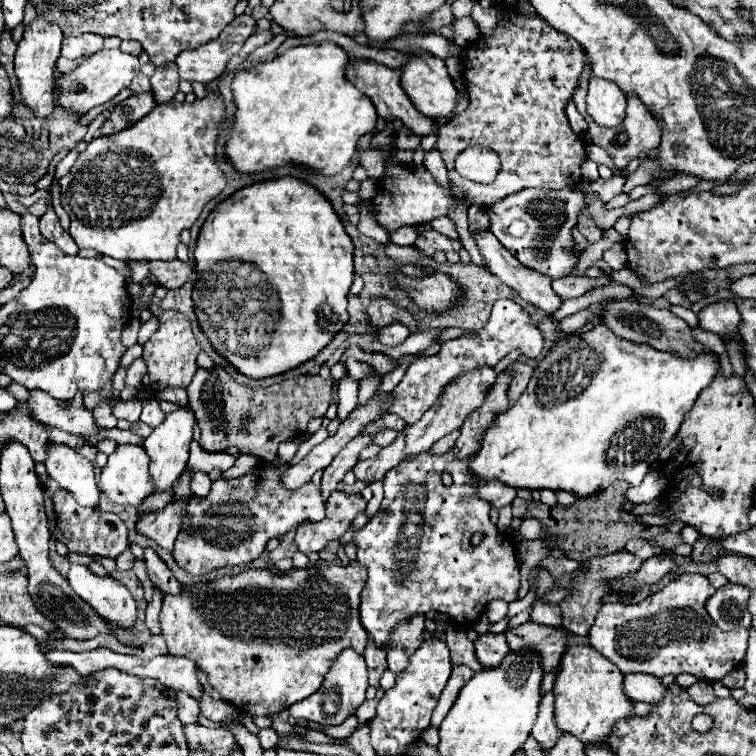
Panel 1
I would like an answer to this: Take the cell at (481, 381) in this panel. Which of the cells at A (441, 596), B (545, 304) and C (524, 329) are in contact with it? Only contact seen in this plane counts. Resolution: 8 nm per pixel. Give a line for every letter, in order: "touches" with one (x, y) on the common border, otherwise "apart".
A: touches (415, 455)
B: apart
C: touches (446, 386)

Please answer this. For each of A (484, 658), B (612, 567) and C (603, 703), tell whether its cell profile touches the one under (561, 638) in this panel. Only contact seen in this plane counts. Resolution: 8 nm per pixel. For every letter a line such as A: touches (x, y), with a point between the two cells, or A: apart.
A: touches (506, 641)
B: touches (565, 629)
C: touches (561, 658)

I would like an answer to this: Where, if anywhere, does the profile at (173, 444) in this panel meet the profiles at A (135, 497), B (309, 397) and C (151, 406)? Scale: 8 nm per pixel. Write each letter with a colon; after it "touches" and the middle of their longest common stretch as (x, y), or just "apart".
A: touches (148, 467)
B: touches (193, 411)
C: touches (160, 423)

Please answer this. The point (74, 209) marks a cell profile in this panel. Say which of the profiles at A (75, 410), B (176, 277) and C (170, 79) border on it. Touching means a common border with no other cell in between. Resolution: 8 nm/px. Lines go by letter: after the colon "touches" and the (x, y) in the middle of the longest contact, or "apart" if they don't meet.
A: apart
B: touches (163, 260)
C: touches (164, 102)

